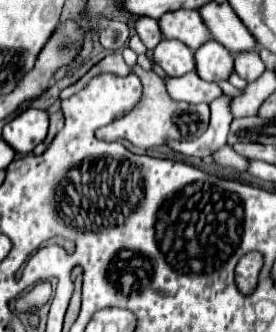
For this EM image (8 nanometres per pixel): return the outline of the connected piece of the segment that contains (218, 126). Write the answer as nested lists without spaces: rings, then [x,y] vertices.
[[[224,95],[222,99],[216,99],[216,103],[210,103],[210,125],[206,129],[206,133],[202,137],[198,137],[196,141],[182,141],[182,143],[168,143],[168,147],[172,147],[174,151],[180,151],[184,155],[194,155],[194,157],[210,157],[214,155],[220,147],[226,145],[226,135],[228,135],[228,127],[232,123],[232,115],[228,109],[232,97]]]

